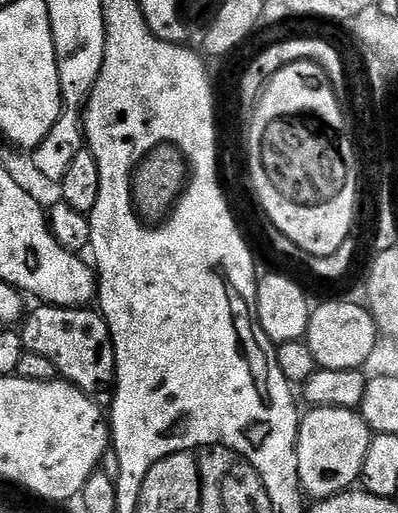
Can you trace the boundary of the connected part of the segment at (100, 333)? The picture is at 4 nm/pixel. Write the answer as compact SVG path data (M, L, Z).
M41 304L38 307L38 310L30 309L19 326L21 342L26 351L47 356L64 381L78 386L90 396L97 396L100 390L108 391L115 382L113 341L100 313L93 308L75 306Z

